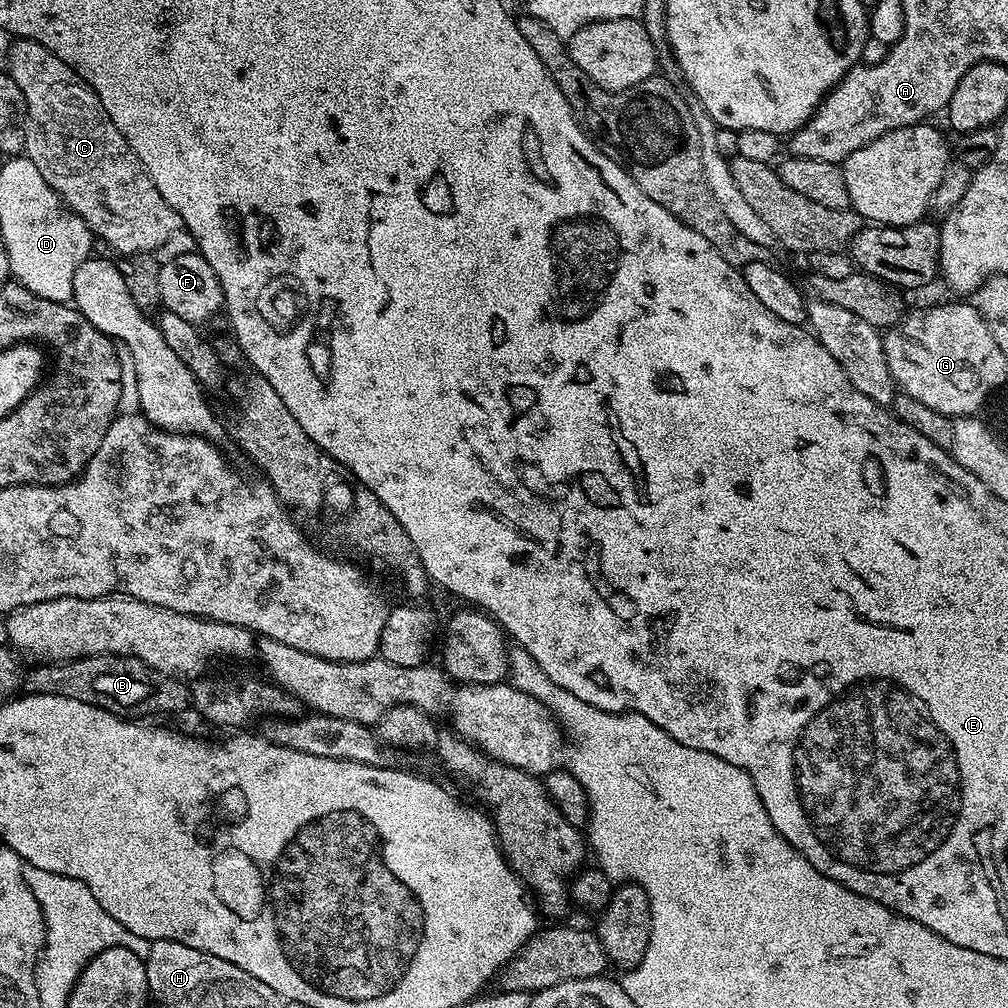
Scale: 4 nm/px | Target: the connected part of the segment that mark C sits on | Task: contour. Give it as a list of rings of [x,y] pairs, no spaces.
[[[17,39],[10,50],[10,58],[8,59],[6,71],[9,76],[14,78],[14,82],[18,82],[18,87],[22,89],[22,94],[26,94],[28,133],[26,134],[26,142],[24,143],[24,152],[28,159],[34,162],[34,166],[38,166],[38,170],[42,173],[42,178],[46,178],[46,182],[50,182],[52,189],[84,219],[86,226],[92,231],[93,237],[100,239],[101,236],[116,251],[116,254],[129,256],[135,252],[155,253],[157,251],[156,248],[162,247],[176,231],[181,231],[182,225],[179,214],[174,210],[174,206],[170,206],[170,202],[166,202],[166,198],[162,198],[158,186],[154,186],[154,182],[150,178],[150,174],[142,166],[138,154],[134,154],[134,150],[130,150],[130,142],[126,142],[122,130],[118,130],[118,126],[114,126],[110,114],[106,114],[102,102],[96,97],[96,91],[88,84],[85,84],[83,78],[74,69],[66,66],[66,62],[62,62],[62,58],[58,58],[50,50],[46,50],[46,46],[42,46],[37,40]]]

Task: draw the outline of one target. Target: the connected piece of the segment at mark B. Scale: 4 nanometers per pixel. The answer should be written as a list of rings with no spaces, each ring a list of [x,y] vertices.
[[[83,656],[80,660],[40,662],[25,671],[22,688],[28,694],[41,692],[74,698],[78,702],[93,704],[117,714],[136,714],[132,712],[138,711],[139,708],[144,712],[184,712],[190,708],[190,688],[183,679],[156,672],[150,666],[146,666],[146,662],[133,656]]]

